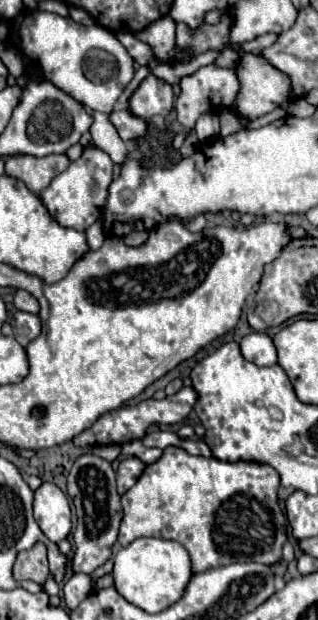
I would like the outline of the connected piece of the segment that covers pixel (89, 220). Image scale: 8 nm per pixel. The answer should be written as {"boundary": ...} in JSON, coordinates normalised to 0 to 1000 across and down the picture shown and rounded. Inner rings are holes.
{"boundary":[[[292,237],[292,240],[267,240],[242,260],[230,260],[198,279],[186,279],[160,292],[160,298],[123,311],[123,321],[135,324],[135,331],[186,363],[267,373],[311,353],[318,347],[311,340],[330,331],[336,302],[349,292],[355,292],[349,253],[330,244]]]}

